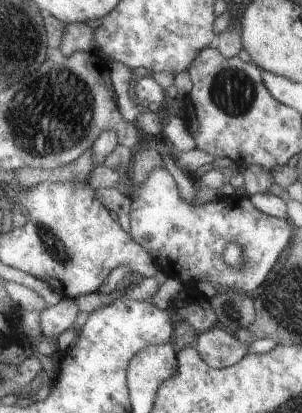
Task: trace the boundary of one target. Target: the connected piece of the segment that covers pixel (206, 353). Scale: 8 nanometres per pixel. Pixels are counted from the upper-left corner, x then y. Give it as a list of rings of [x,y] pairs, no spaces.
[[[220,326],[198,333],[195,350],[207,366],[222,369],[237,364],[248,354],[248,347]]]

